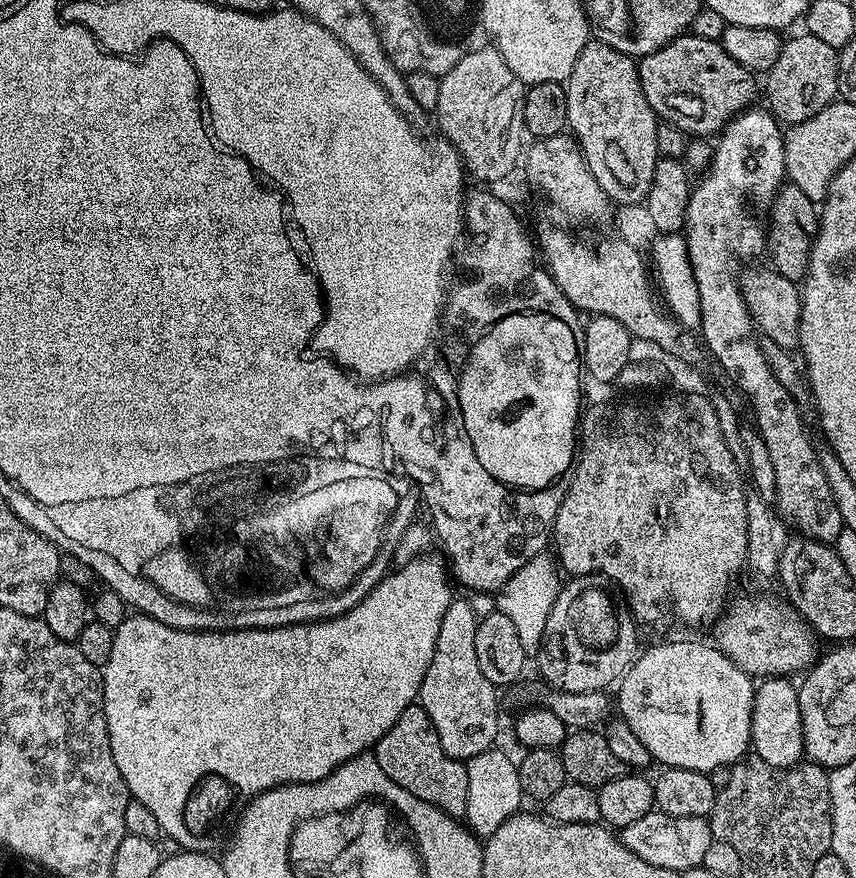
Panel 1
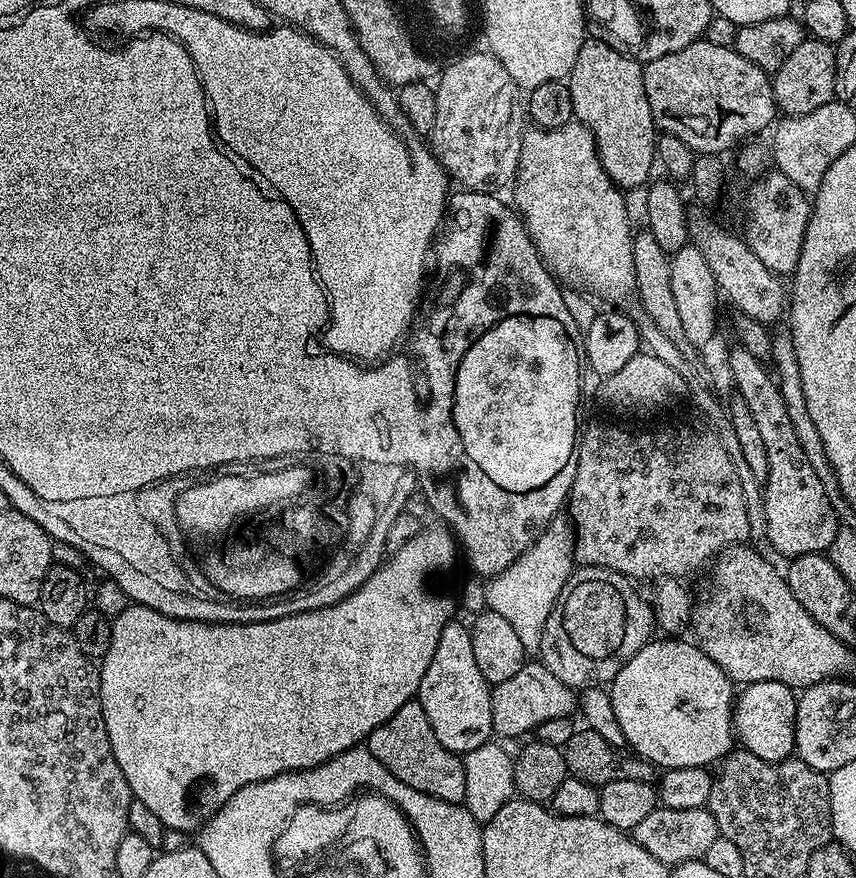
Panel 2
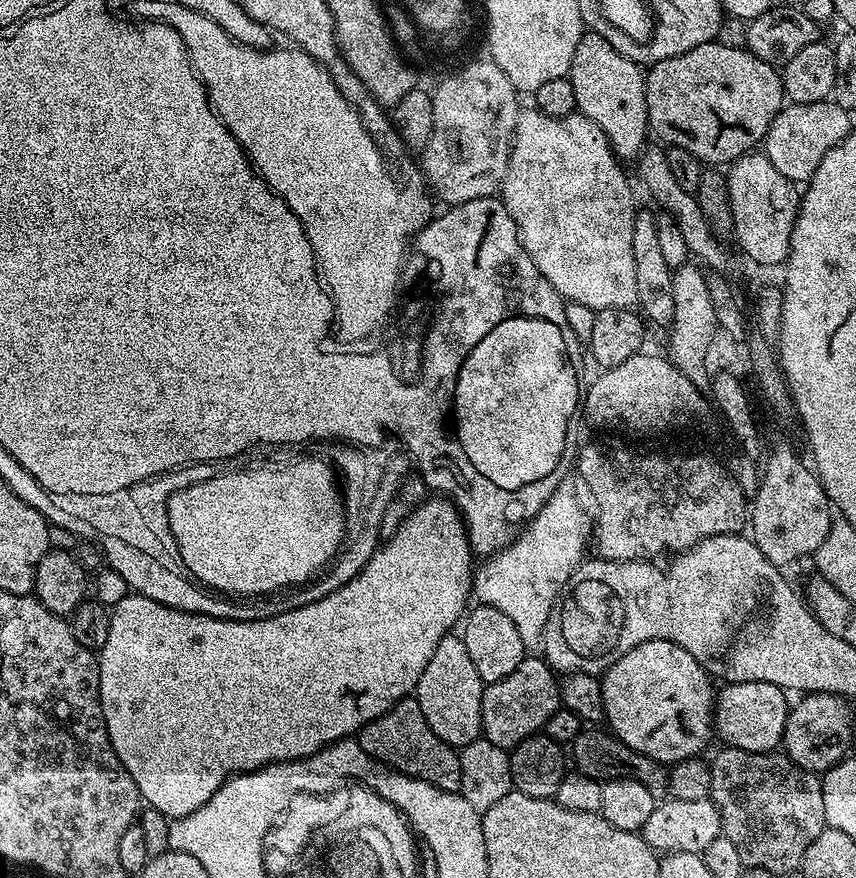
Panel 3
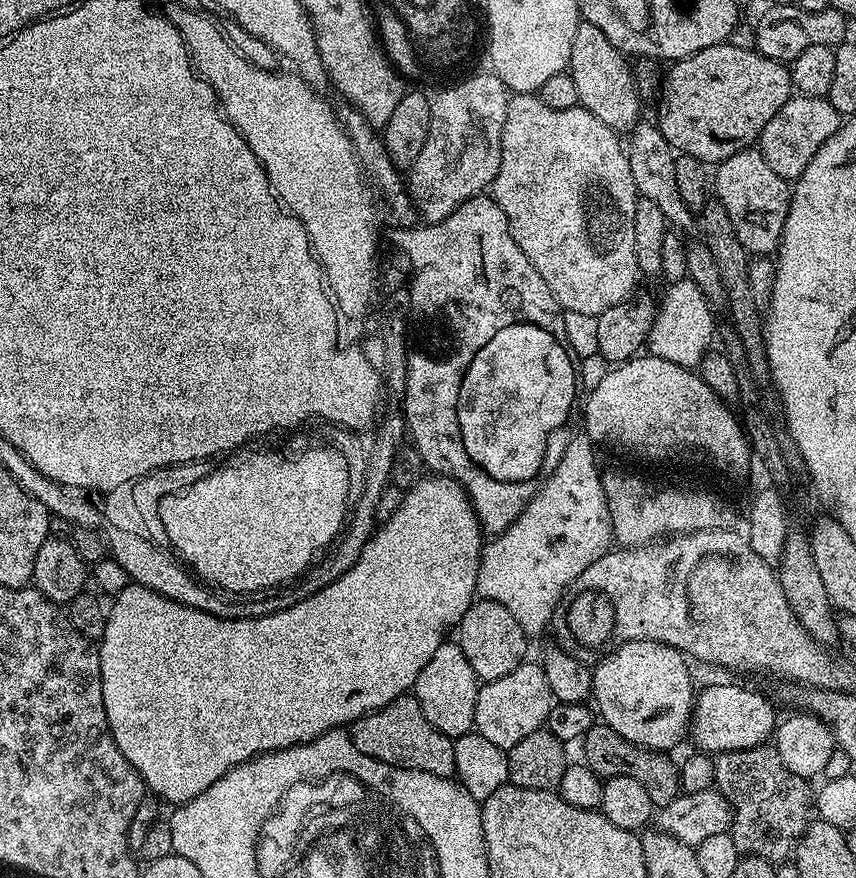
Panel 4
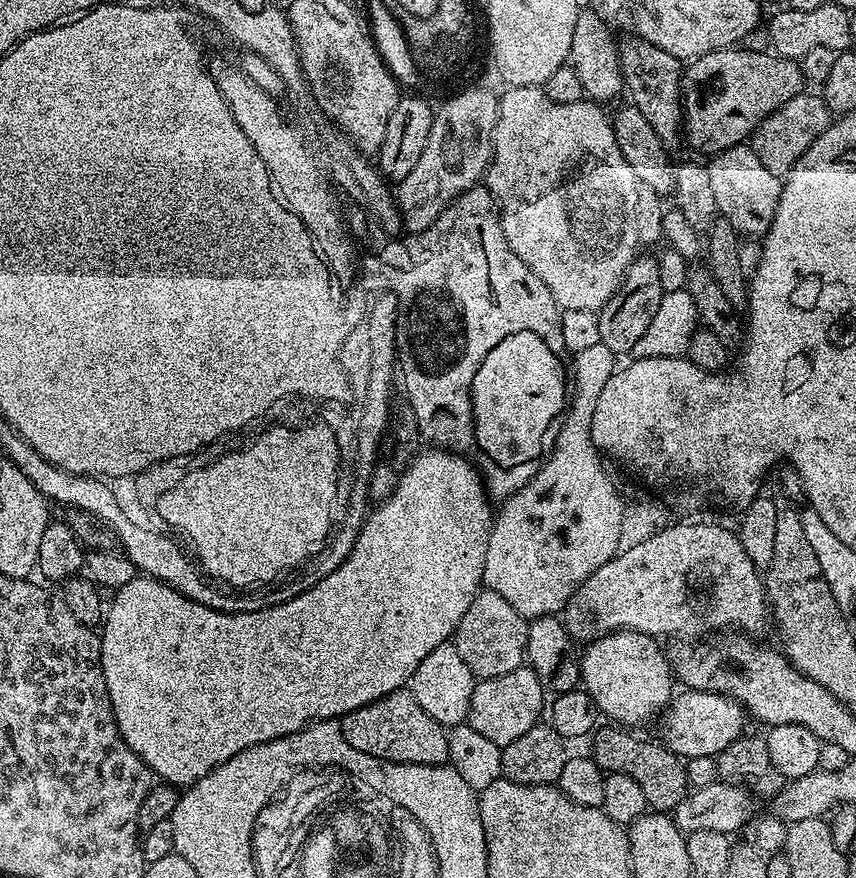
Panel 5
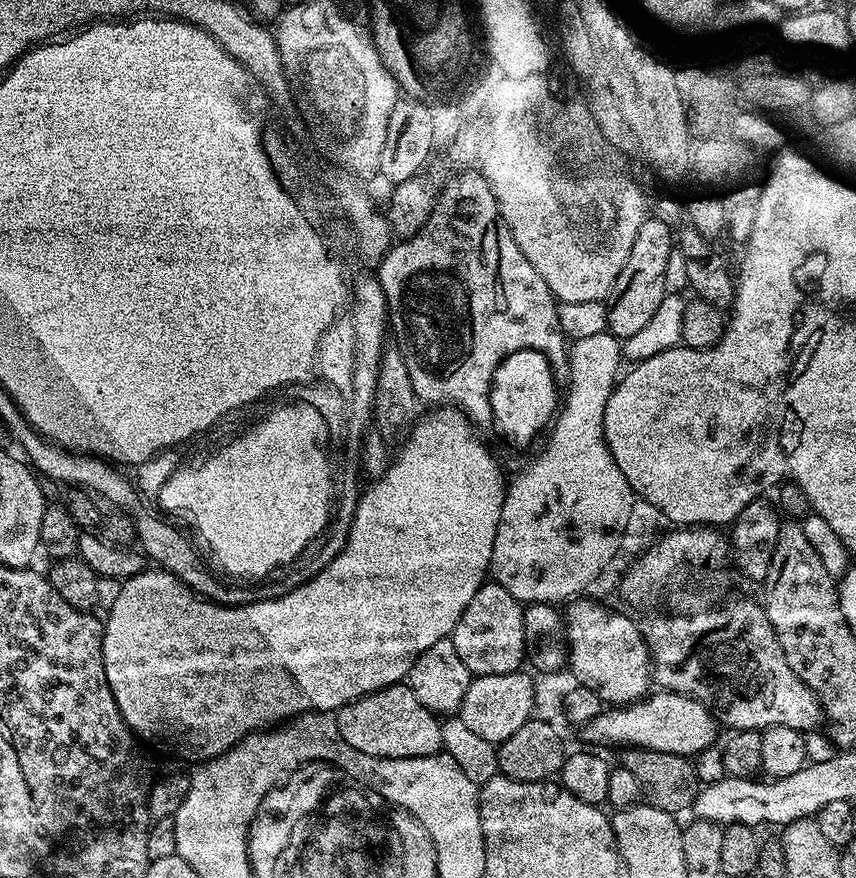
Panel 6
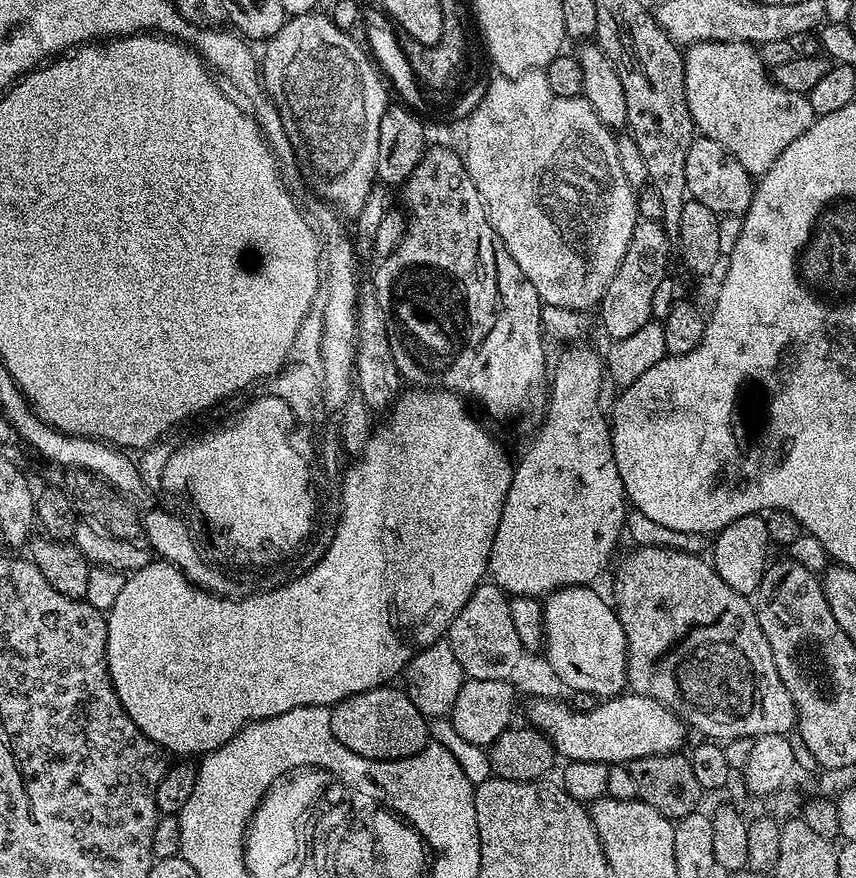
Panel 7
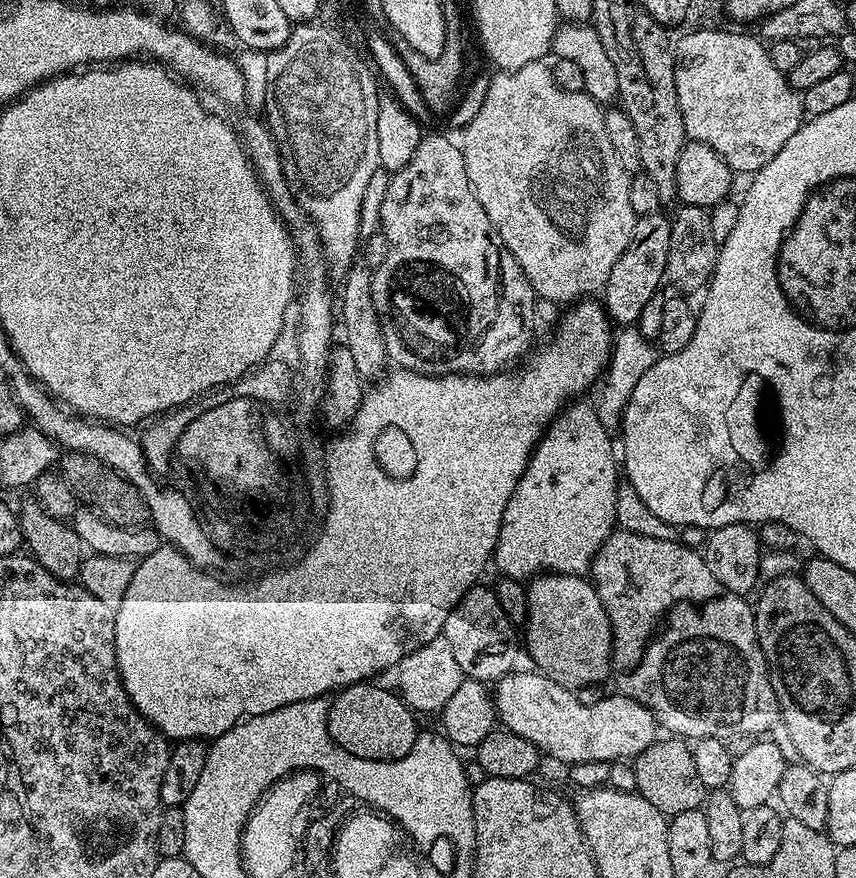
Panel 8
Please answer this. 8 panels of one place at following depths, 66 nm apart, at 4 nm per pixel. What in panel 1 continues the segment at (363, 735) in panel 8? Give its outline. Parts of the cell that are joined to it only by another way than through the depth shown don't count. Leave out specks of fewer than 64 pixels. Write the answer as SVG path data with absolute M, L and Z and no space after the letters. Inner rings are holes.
M419 702L412 704L398 717L398 722L382 734L376 744L374 755L378 766L390 778L390 782L398 782L402 790L410 790L414 798L422 798L422 802L430 802L438 806L448 816L463 817L467 810L467 763L455 760L446 750L442 750L442 742L438 742L438 734L434 730L434 722L430 722L430 714Z

